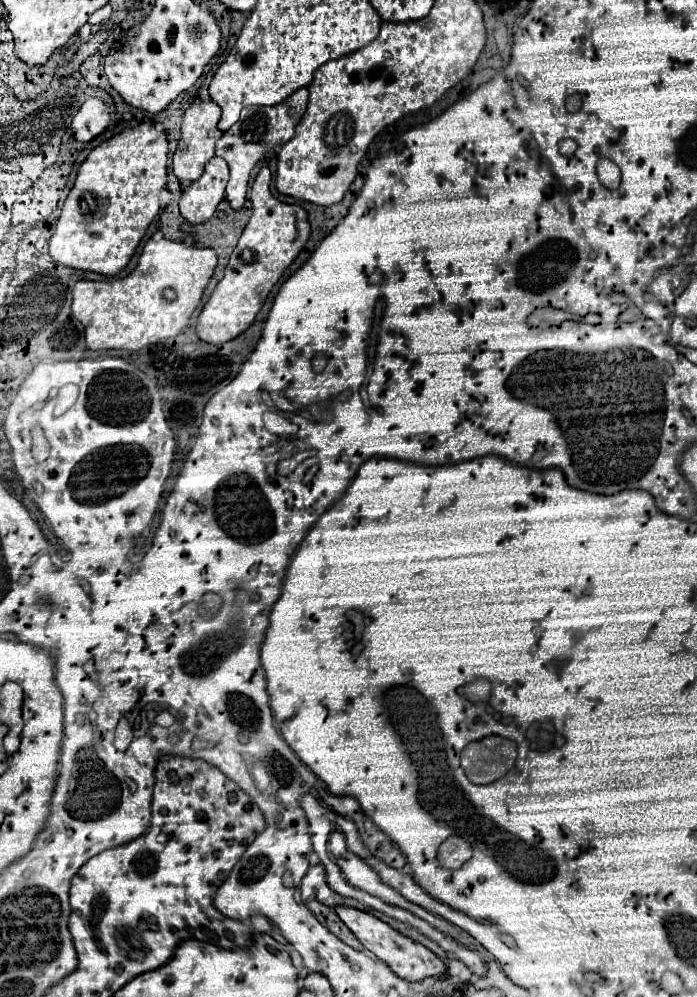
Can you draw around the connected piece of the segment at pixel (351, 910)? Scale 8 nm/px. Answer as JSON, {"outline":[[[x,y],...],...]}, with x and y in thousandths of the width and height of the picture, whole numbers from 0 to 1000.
{"outline":[[[494,908],[482,910],[482,916],[494,924],[494,928],[514,940],[514,944],[528,954],[534,954],[542,962],[548,962],[571,980],[577,980],[582,984],[605,984],[611,980],[637,980],[640,978],[640,968],[617,952],[611,952],[608,948],[571,936],[568,932],[562,932],[560,928],[554,928],[542,920],[537,920],[525,914],[516,914],[511,910],[494,910]]]}

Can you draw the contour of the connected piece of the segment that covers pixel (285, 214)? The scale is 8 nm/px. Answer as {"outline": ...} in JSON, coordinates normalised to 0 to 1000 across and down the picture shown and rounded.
{"outline":[[[376,168],[362,186],[362,218],[339,250],[330,256],[319,282],[310,286],[307,294],[301,296],[284,318],[281,334],[296,344],[316,346],[333,342],[364,324],[367,314],[379,306],[385,294],[399,284],[413,266],[428,258],[445,238],[439,212],[428,206],[410,206],[399,202],[387,194],[387,180],[387,170]]]}

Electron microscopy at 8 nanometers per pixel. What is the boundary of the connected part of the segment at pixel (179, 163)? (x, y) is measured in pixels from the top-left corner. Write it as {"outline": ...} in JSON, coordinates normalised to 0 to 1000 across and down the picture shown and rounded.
{"outline":[[[307,101],[298,103],[275,103],[267,113],[264,113],[264,121],[261,121],[261,135],[255,141],[255,149],[250,153],[250,176],[258,182],[281,182],[290,172],[293,165],[307,157],[307,143],[319,137],[319,133],[313,131],[313,121],[316,121],[316,107]]]}

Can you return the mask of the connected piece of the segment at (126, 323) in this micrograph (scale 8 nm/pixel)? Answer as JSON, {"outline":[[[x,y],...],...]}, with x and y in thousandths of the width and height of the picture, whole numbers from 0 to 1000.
{"outline":[[[212,240],[198,268],[184,278],[166,282],[112,282],[103,292],[103,314],[123,330],[126,350],[198,352],[230,340],[253,338],[284,308],[307,268],[307,250]]]}

